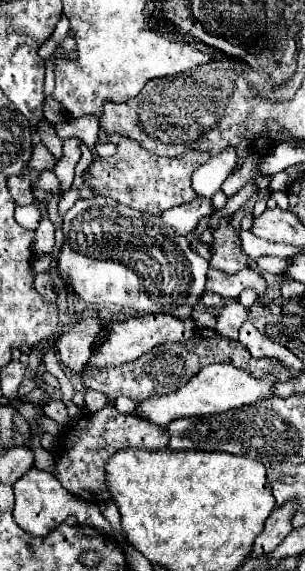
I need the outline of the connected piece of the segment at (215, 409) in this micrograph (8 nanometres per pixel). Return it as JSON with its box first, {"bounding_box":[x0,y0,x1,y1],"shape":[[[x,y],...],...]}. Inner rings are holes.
{"bounding_box":[134,363,274,427],"shape":[[[212,363],[206,365],[192,381],[188,381],[184,387],[180,387],[174,393],[168,395],[152,395],[144,401],[138,403],[134,415],[156,423],[158,427],[168,427],[172,421],[182,419],[182,417],[200,417],[200,415],[214,415],[214,413],[224,413],[228,409],[236,409],[248,403],[254,403],[258,399],[272,397],[272,385],[274,377],[264,377],[262,381],[250,377],[246,371],[230,365],[230,363]]]}

